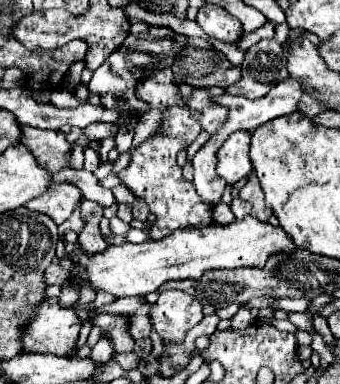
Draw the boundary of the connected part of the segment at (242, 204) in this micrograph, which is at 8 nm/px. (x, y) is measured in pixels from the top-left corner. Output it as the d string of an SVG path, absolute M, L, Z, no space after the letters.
M235 198L235 200L231 202L231 210L233 210L235 218L241 220L241 218L245 218L245 216L251 212L251 206L249 206L249 202L245 202L245 200L241 200L241 198Z

